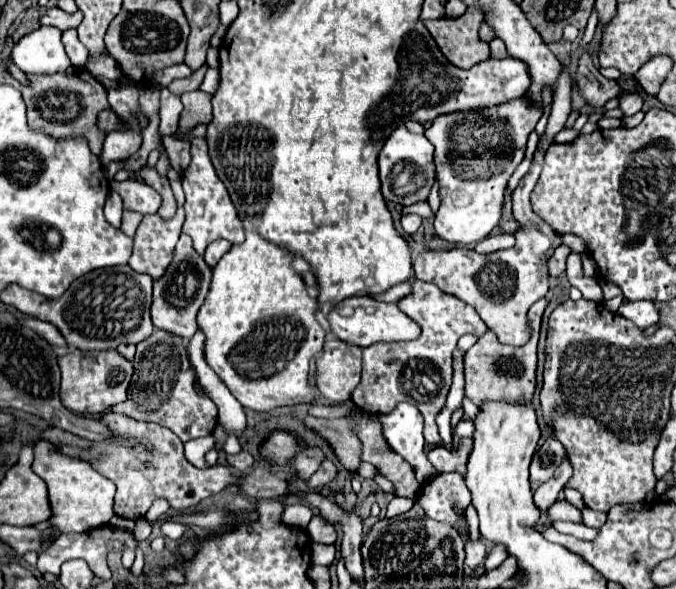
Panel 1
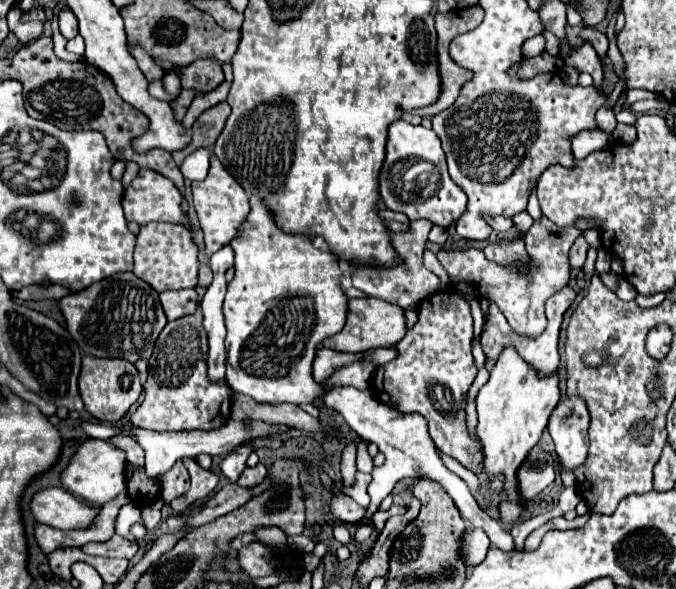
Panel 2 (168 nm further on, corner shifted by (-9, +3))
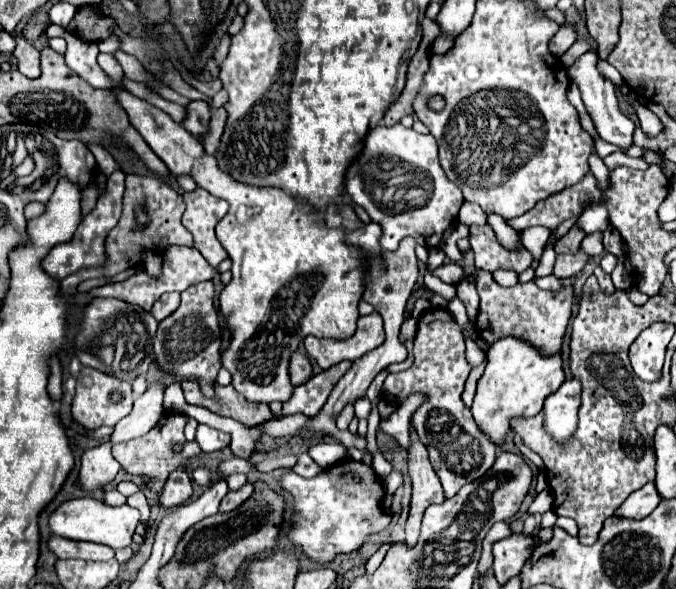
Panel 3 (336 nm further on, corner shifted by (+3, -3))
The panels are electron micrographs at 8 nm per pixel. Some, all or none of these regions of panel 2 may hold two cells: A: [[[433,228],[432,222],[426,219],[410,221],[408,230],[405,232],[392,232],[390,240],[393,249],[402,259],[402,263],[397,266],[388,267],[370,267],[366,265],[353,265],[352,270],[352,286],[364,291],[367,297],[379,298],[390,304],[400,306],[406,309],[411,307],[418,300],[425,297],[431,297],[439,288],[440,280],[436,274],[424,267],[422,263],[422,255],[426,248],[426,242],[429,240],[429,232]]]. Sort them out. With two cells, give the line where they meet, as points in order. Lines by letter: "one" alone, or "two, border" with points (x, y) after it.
A: one

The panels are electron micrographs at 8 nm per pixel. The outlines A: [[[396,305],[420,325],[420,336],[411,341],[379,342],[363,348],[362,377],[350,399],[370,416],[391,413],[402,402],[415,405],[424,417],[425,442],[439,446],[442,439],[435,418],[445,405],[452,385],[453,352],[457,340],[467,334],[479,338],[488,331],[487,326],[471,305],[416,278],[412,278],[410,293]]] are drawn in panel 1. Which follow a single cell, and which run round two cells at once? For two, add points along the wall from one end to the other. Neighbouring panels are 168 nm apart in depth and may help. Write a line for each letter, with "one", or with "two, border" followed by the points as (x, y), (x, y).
A: one

